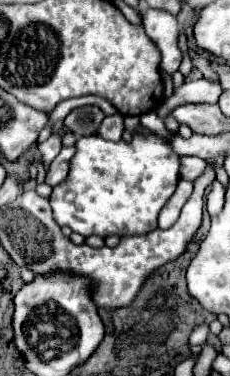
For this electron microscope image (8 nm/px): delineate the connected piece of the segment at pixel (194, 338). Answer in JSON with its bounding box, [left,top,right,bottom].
[189,325,209,345]

